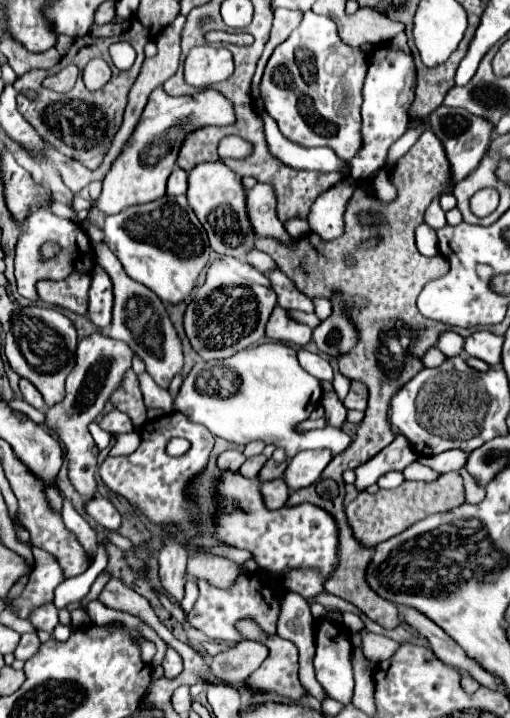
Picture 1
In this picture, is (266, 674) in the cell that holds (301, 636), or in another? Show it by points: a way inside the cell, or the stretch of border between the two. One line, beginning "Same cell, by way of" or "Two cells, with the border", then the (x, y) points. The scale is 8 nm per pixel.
Two cells, with the border (277, 633), (278, 636), (293, 642), (296, 648), (298, 648), (299, 679), (302, 686), (309, 693)

